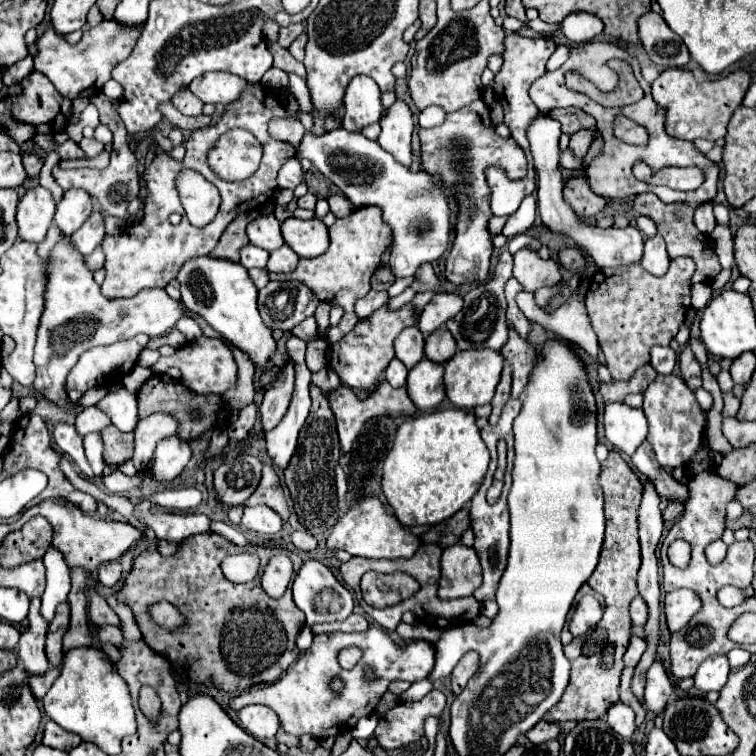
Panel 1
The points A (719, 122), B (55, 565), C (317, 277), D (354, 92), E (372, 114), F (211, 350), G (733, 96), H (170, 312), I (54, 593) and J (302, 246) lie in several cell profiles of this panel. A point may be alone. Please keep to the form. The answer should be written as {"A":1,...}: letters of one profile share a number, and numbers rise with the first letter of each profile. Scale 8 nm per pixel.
{"A":1,"B":2,"C":3,"D":4,"E":4,"F":5,"G":1,"H":6,"I":2,"J":7}

